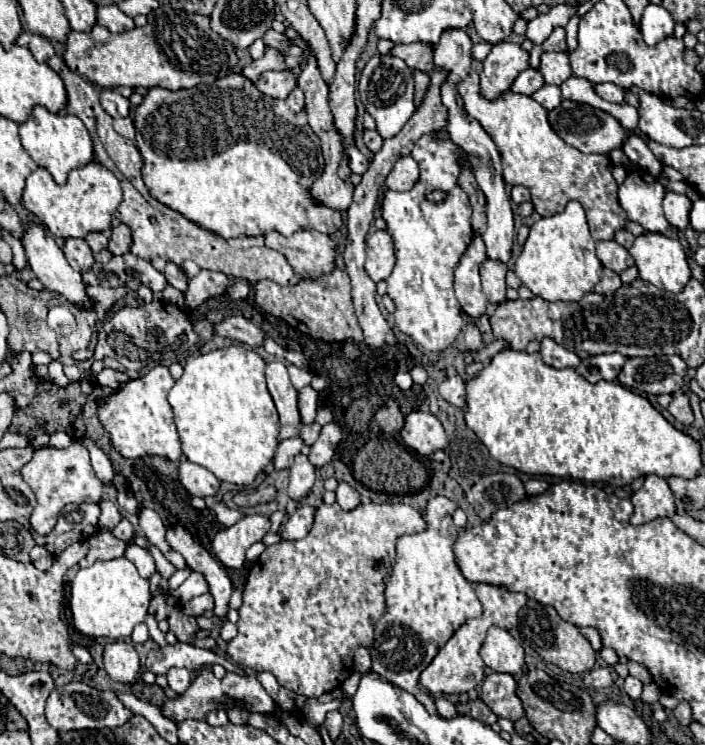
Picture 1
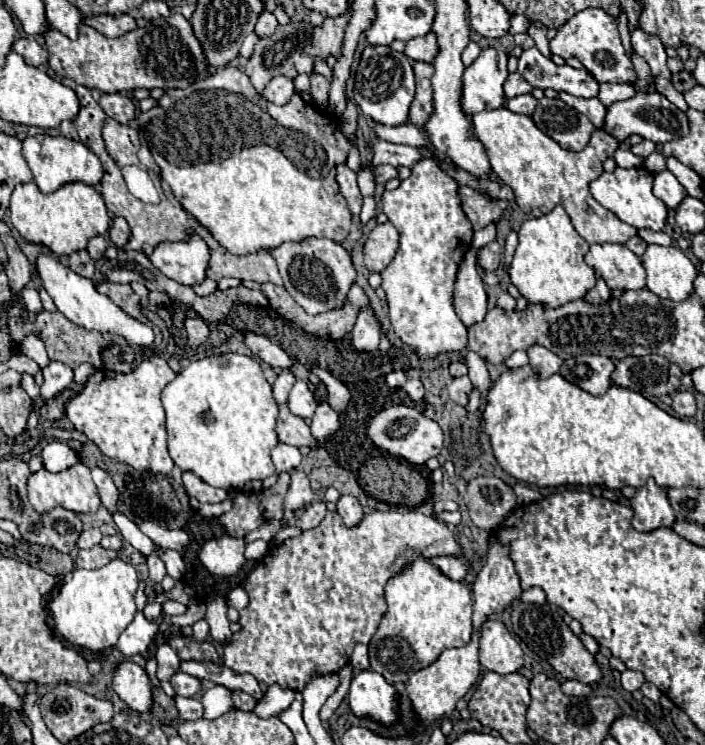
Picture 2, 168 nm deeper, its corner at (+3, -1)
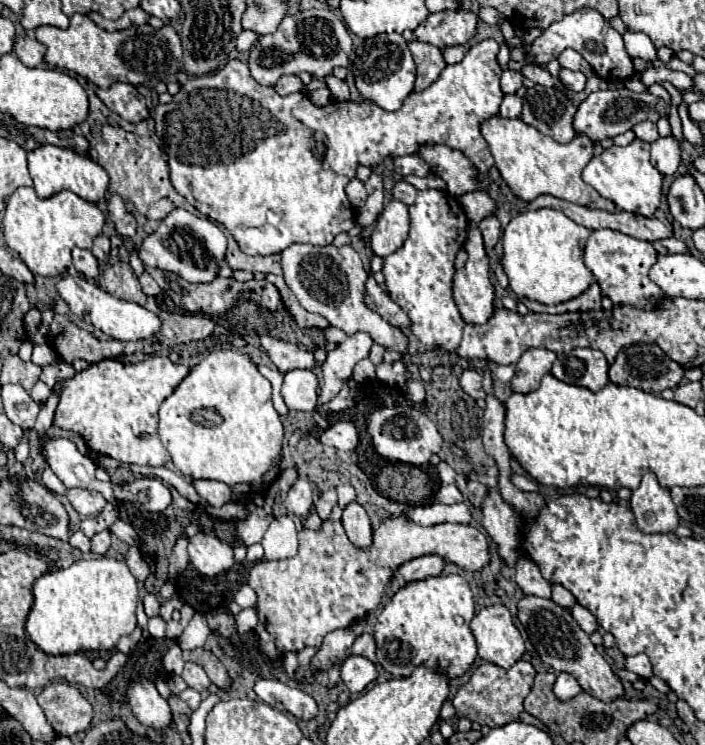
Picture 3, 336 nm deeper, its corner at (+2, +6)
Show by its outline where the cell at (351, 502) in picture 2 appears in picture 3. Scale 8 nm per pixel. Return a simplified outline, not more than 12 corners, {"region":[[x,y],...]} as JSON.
{"region":[[351,503],[343,511],[349,541],[367,549],[373,529],[365,509]]}

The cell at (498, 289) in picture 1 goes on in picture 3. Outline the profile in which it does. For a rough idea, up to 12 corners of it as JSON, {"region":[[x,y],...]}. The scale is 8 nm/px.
{"region":[[489,213],[479,229],[485,249],[491,251],[501,237],[501,225]]}

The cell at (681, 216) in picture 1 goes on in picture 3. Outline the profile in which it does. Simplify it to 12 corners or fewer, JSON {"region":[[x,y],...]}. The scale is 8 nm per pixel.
{"region":[[673,135],[651,143],[651,161],[663,175],[679,167],[681,145]]}

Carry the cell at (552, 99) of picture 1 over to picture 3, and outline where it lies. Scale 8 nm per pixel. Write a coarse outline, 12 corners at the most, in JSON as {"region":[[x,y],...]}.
{"region":[[505,95],[499,115],[517,119],[521,113],[521,99]]}

